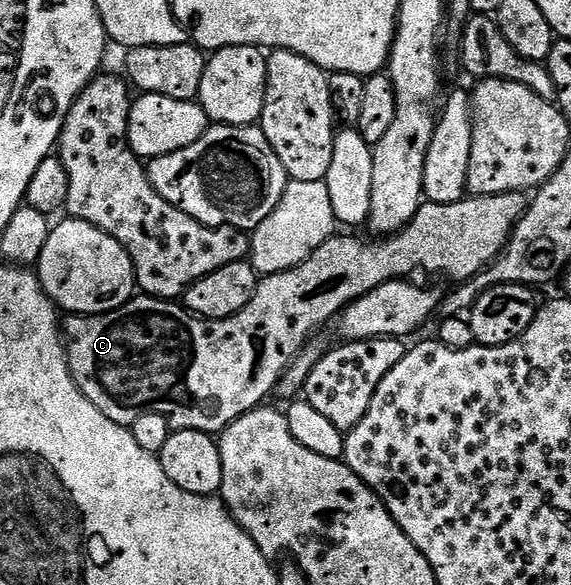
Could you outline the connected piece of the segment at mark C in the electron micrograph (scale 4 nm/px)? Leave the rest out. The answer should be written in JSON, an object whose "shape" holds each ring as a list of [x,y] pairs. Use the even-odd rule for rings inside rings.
{"shape":[[[511,191],[510,193],[502,193],[501,195],[472,195],[465,197],[462,201],[458,201],[454,205],[438,205],[437,203],[423,202],[418,209],[418,213],[414,218],[401,229],[397,235],[389,235],[381,238],[376,243],[363,243],[360,239],[355,239],[355,234],[344,233],[348,235],[333,234],[331,239],[325,241],[322,245],[318,245],[318,249],[314,249],[314,253],[310,253],[310,257],[306,257],[306,261],[302,261],[297,267],[291,267],[285,271],[279,271],[276,275],[263,276],[257,282],[254,297],[250,297],[242,310],[234,313],[225,319],[201,319],[199,315],[192,314],[187,307],[176,301],[166,299],[153,299],[152,296],[143,293],[137,294],[126,305],[122,305],[118,309],[114,309],[110,313],[102,313],[101,315],[73,315],[69,314],[63,320],[62,330],[66,340],[68,349],[68,368],[72,371],[74,381],[80,387],[81,393],[86,396],[91,403],[102,413],[106,413],[106,417],[110,417],[110,421],[115,423],[123,423],[130,425],[134,421],[138,421],[138,417],[142,417],[142,413],[162,413],[168,418],[169,423],[178,431],[205,431],[207,435],[216,437],[238,417],[242,417],[247,411],[254,411],[257,407],[265,402],[264,399],[273,390],[274,392],[280,386],[280,379],[288,372],[288,367],[295,360],[297,355],[309,346],[312,334],[319,329],[323,323],[328,323],[337,318],[343,312],[345,307],[351,305],[356,299],[369,295],[374,289],[378,289],[384,283],[389,283],[395,279],[407,280],[412,277],[415,271],[429,271],[432,275],[449,275],[455,281],[467,281],[474,276],[480,274],[481,271],[492,266],[496,262],[496,258],[500,256],[504,246],[508,244],[508,239],[515,229],[516,223],[528,210],[529,200],[523,191]]]}

